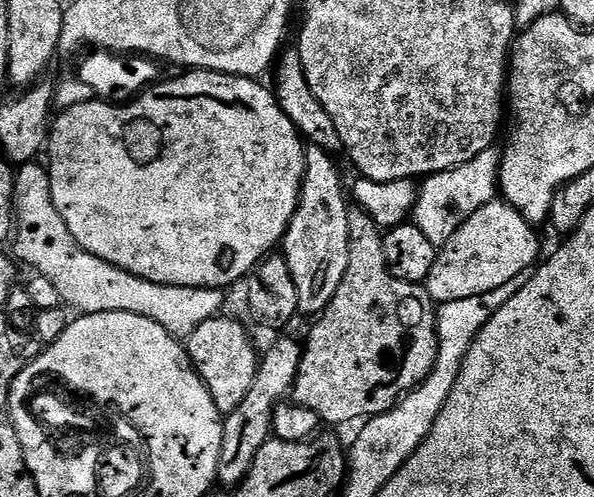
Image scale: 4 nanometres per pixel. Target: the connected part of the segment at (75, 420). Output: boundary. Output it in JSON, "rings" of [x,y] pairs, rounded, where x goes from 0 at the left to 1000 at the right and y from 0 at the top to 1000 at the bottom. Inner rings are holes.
{"rings":[[[93,763],[67,765],[56,789],[52,807],[45,811],[45,827],[56,843],[56,851],[69,863],[69,871],[77,867],[88,895],[96,895],[96,911],[126,907],[133,903],[143,887],[157,887],[160,879],[180,879],[187,891],[197,883],[197,847],[194,831],[204,821],[189,811],[178,811],[155,795],[153,787],[140,787],[140,779],[111,775],[111,789],[120,793],[120,803],[103,799],[104,773]]]}

